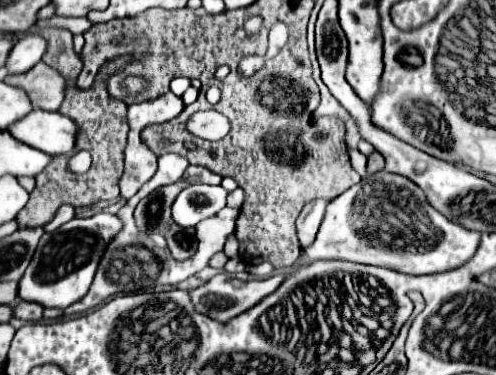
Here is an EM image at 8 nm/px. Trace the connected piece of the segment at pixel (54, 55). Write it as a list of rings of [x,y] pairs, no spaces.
[[[32,29],[32,35],[42,35],[48,41],[48,51],[44,55],[44,61],[54,67],[58,73],[62,73],[62,77],[68,79],[76,79],[78,73],[82,71],[82,63],[78,59],[78,55],[74,53],[72,47],[72,33],[64,31],[64,29]]]

